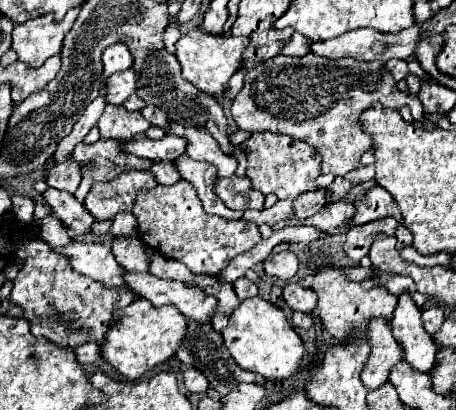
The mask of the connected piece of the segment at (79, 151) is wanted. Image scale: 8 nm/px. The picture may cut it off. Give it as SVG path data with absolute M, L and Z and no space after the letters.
M98 139L96 143L80 143L74 149L74 159L86 165L88 161L96 161L94 173L82 173L80 187L76 191L76 199L84 205L86 195L96 181L112 181L122 171L130 169L150 169L152 161L140 159L134 155L126 155L120 151L120 141L104 141Z

